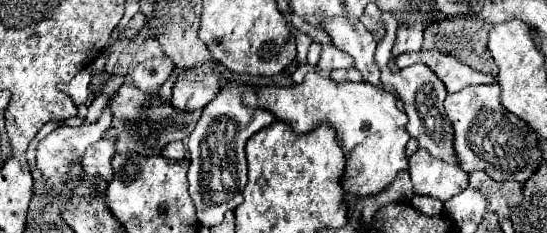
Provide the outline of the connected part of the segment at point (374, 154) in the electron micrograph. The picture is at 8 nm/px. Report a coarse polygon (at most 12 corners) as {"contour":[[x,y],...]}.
{"contour":[[309,71],[301,85],[243,85],[247,107],[299,135],[329,123],[343,183],[375,197],[401,171],[407,115],[365,81]]}

